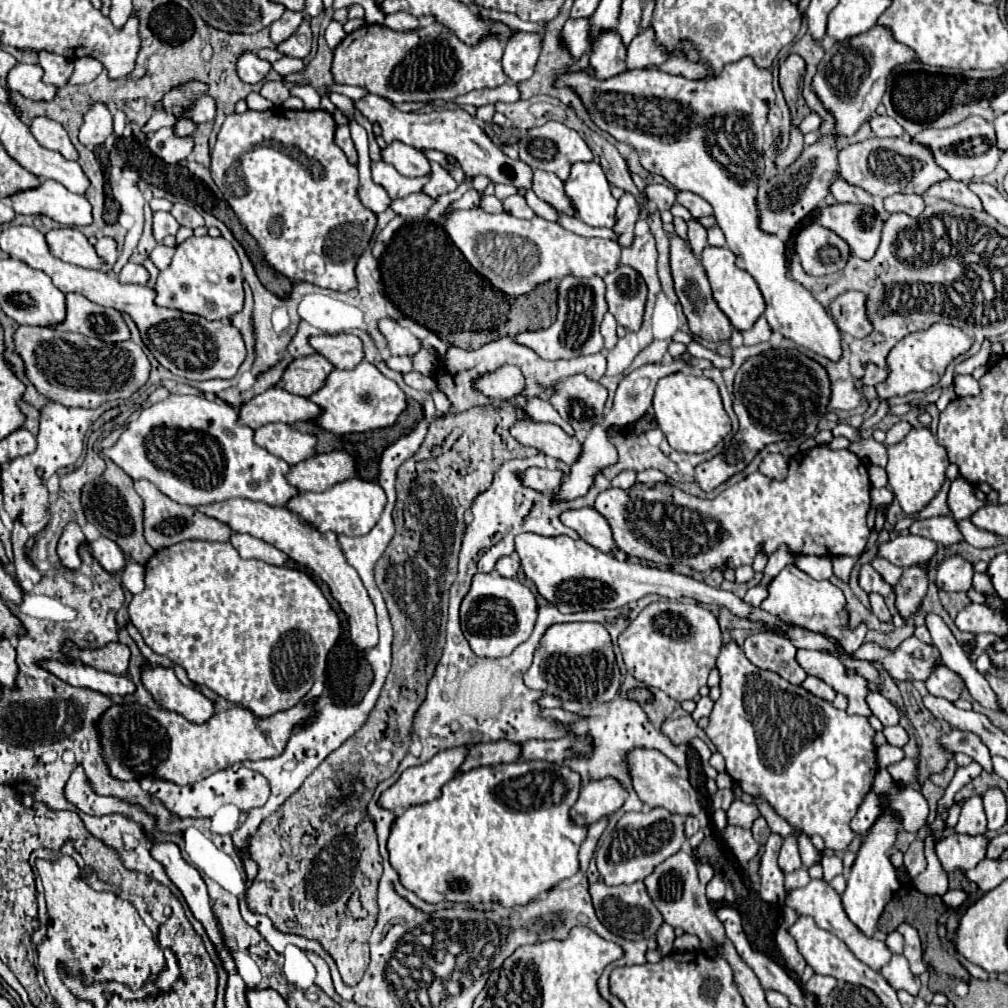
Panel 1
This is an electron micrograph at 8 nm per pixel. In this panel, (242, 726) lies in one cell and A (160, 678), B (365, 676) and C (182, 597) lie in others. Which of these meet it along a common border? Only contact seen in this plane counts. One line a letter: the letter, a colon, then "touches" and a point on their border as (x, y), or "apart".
A: touches (183, 716)
B: touches (325, 686)
C: touches (277, 712)

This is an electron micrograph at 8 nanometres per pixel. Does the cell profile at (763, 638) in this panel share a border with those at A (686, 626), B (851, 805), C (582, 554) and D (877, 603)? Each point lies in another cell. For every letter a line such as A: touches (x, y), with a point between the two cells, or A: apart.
A: apart
B: touches (767, 669)
C: touches (788, 639)
D: apart

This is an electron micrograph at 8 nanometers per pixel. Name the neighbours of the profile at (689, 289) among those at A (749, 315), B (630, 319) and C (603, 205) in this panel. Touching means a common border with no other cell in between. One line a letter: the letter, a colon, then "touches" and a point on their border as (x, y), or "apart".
A: touches (713, 295)
B: apart
C: apart

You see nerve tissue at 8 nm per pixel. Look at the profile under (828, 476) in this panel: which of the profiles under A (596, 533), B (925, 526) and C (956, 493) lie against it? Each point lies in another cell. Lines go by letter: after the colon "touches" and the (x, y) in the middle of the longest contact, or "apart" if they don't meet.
A: touches (607, 524)
B: apart
C: apart

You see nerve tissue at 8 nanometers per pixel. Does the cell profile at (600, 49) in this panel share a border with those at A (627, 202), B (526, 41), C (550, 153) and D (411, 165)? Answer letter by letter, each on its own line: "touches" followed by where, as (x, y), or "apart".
A: apart
B: apart
C: apart
D: apart

